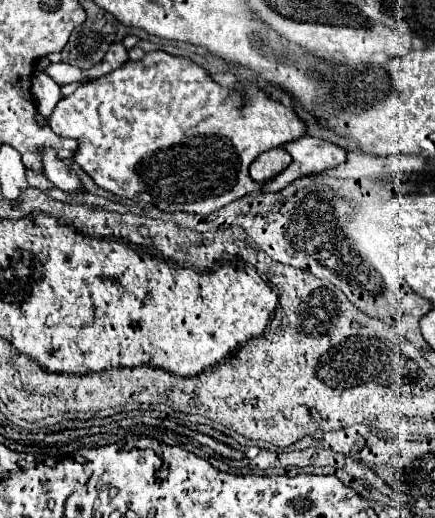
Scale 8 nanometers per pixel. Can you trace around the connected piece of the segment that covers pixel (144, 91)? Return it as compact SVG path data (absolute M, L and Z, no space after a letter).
M155 50L137 62L125 62L111 74L91 80L71 96L61 98L49 118L49 126L55 134L79 142L75 162L99 188L129 200L153 204L165 212L183 210L193 214L213 214L229 202L257 192L271 182L271 179L255 182L249 176L249 166L255 157L263 151L303 138L309 132L307 124L293 108L273 100L257 84L239 82L237 90L239 92L219 86L189 58Z

